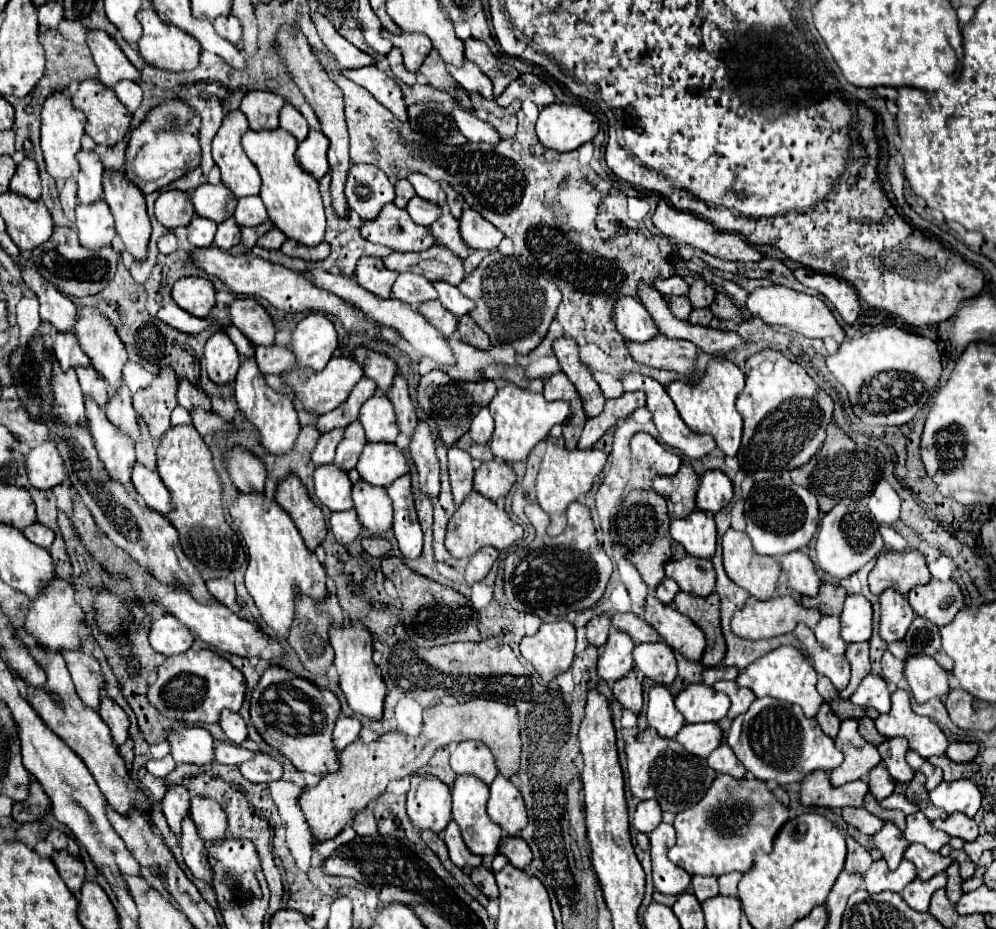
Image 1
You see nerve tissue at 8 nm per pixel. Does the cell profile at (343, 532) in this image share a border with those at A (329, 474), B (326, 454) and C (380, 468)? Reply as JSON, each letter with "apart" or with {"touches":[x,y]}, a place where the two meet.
{"A":{"touches":[342,510]},"B":"apart","C":"apart"}

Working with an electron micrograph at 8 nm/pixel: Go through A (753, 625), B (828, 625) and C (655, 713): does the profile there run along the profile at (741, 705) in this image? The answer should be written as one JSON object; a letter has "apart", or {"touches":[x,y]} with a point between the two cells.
{"A":"apart","B":"apart","C":"apart"}

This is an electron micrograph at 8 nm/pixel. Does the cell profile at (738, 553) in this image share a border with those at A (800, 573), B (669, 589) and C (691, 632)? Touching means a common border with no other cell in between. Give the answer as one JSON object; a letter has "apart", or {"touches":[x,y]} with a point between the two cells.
{"A":{"touches":[780,565]},"B":"apart","C":"apart"}

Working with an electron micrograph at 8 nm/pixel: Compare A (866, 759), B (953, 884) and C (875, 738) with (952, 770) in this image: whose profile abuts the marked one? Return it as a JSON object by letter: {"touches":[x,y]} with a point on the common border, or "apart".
{"A":"apart","B":"apart","C":"apart"}

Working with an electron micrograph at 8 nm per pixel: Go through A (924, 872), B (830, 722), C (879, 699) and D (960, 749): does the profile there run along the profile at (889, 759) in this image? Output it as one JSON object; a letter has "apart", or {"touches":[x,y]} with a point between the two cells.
{"A":"apart","B":"apart","C":"apart","D":"apart"}

